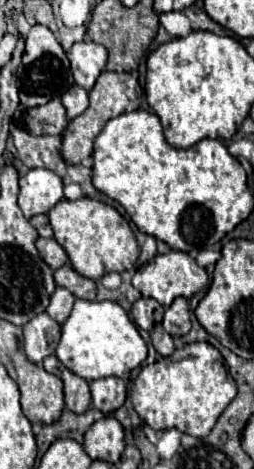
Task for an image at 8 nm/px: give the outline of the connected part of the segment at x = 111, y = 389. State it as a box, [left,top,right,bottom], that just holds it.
[90,377,126,415]

